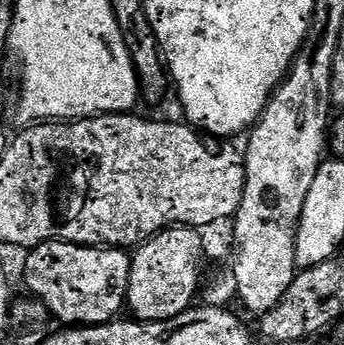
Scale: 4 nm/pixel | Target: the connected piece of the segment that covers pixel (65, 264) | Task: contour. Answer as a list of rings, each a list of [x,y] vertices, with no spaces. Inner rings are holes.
[[[45,241],[42,245],[34,246],[30,250],[31,253],[27,257],[27,262],[23,265],[23,277],[27,280],[27,289],[32,293],[30,296],[32,298],[40,297],[41,300],[47,304],[47,309],[55,317],[60,317],[63,323],[68,326],[74,327],[76,325],[103,325],[109,320],[112,320],[116,316],[115,313],[120,308],[124,308],[125,302],[127,300],[127,288],[129,287],[129,271],[131,270],[131,257],[128,256],[122,248],[119,247],[92,247],[89,245],[72,245],[65,241]]]

